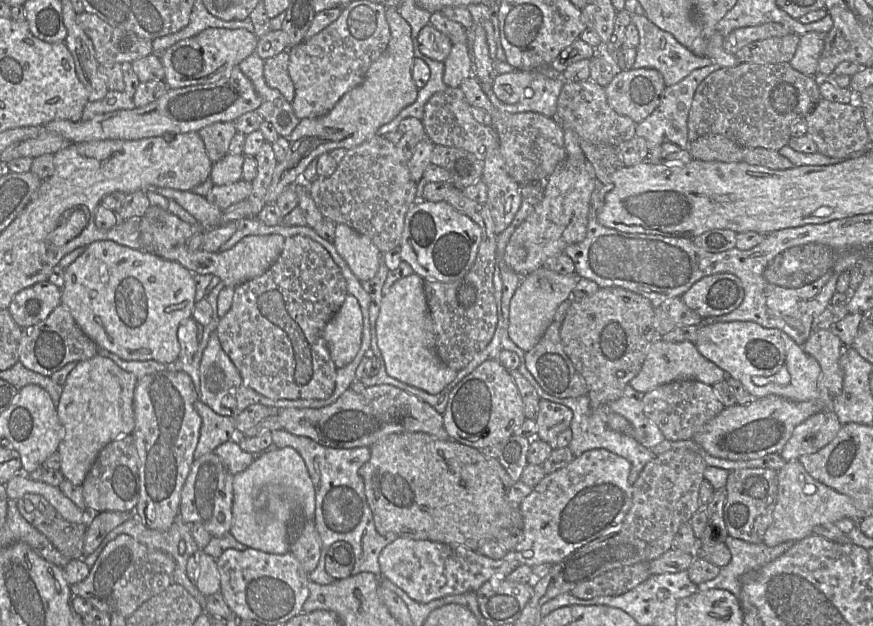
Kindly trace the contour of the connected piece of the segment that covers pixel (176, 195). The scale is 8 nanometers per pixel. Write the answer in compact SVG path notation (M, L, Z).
M157 186L147 187L147 191L152 191L169 200L176 201L206 229L220 224L222 210L216 205L209 203L201 195L191 191L180 191Z

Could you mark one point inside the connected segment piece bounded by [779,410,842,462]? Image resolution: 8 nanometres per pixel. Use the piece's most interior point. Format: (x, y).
(818, 430)

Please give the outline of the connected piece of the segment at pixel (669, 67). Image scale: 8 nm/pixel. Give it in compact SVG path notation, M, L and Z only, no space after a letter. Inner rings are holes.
M631 15L633 23L639 33L639 44L636 48L636 59L633 65L634 69L650 68L661 73L667 87L680 83L694 70L714 65L708 57L699 57L693 54L686 47L681 45L672 34L661 30L653 24L645 15Z

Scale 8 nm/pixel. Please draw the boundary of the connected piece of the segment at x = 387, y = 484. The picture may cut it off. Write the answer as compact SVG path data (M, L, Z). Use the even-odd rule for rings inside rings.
M403 432L380 439L370 451L370 459L360 468L359 474L380 535L392 532L399 537L460 545L477 551L481 543L496 540L502 530L521 530L523 518L519 506L506 499L506 491L513 480L497 458L486 457L480 449L423 432Z

